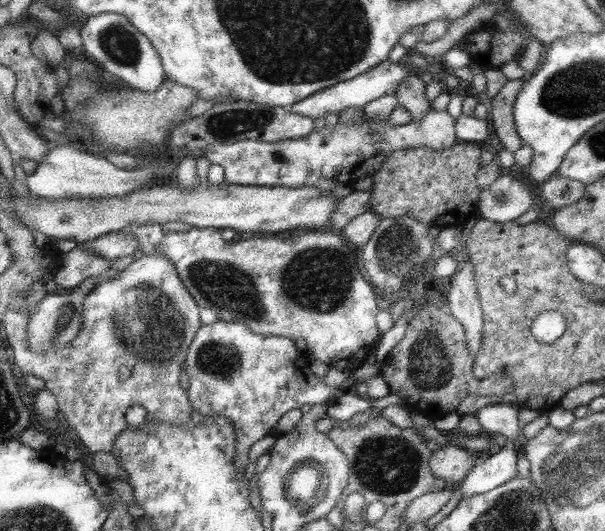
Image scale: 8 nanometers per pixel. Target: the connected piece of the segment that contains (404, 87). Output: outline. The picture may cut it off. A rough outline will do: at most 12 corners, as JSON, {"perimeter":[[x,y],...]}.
{"perimeter":[[408,75],[397,86],[396,102],[417,121],[430,108],[425,84]]}

